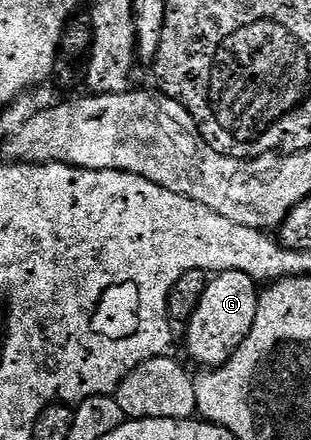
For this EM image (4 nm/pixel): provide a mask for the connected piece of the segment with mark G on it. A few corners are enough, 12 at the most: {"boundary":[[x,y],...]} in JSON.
{"boundary":[[220,271],[187,320],[187,355],[223,366],[253,329],[261,294]]}

